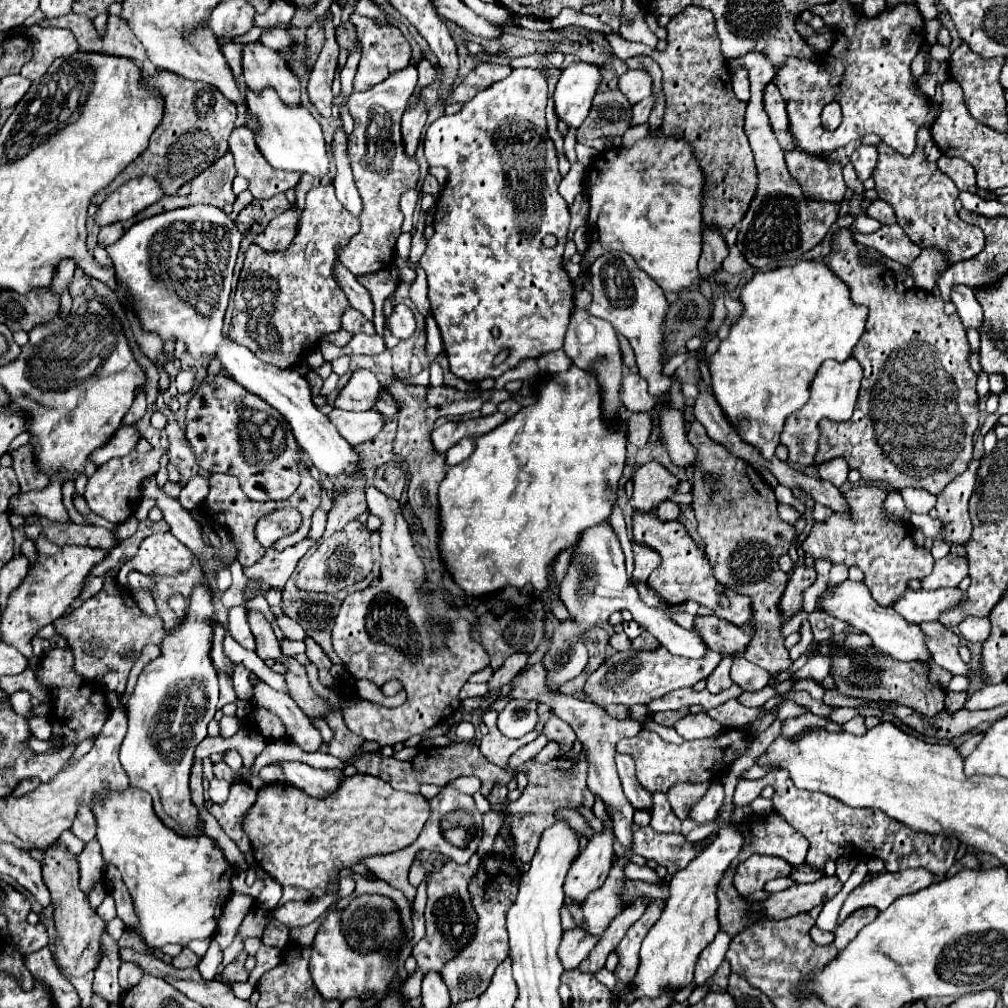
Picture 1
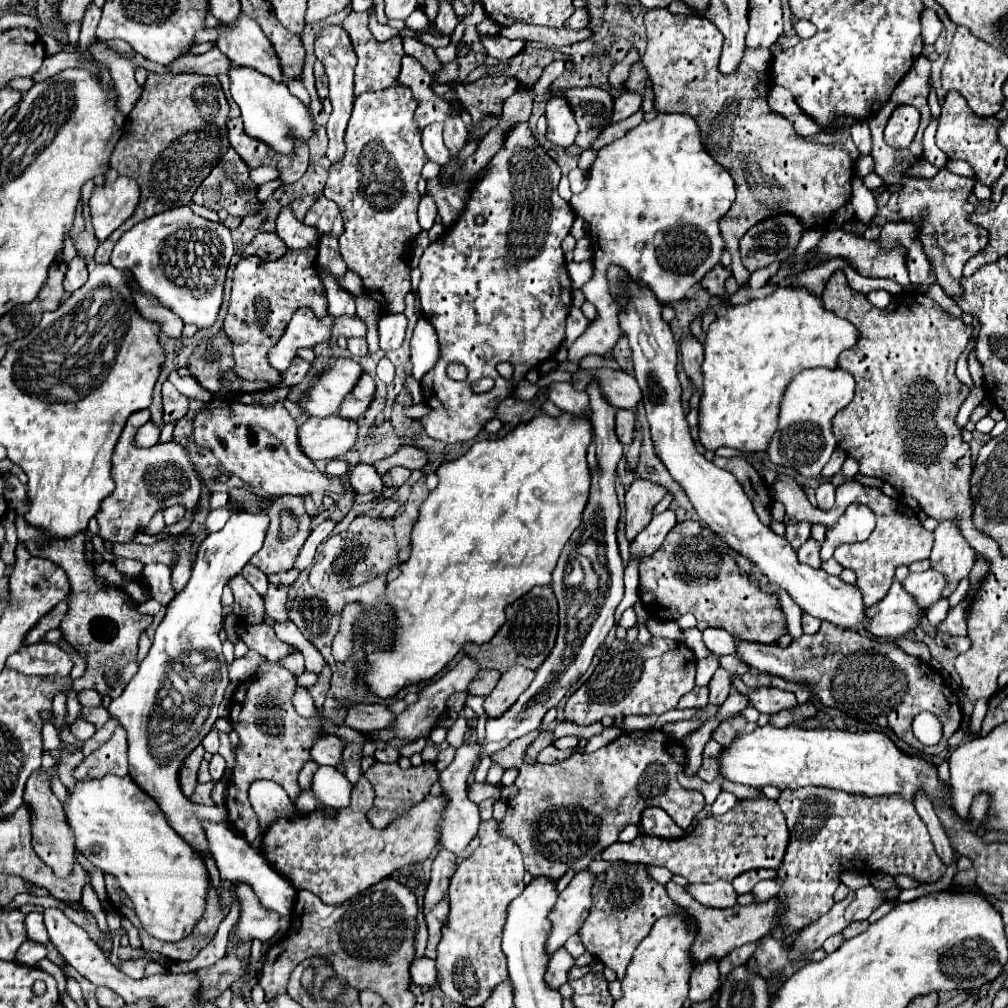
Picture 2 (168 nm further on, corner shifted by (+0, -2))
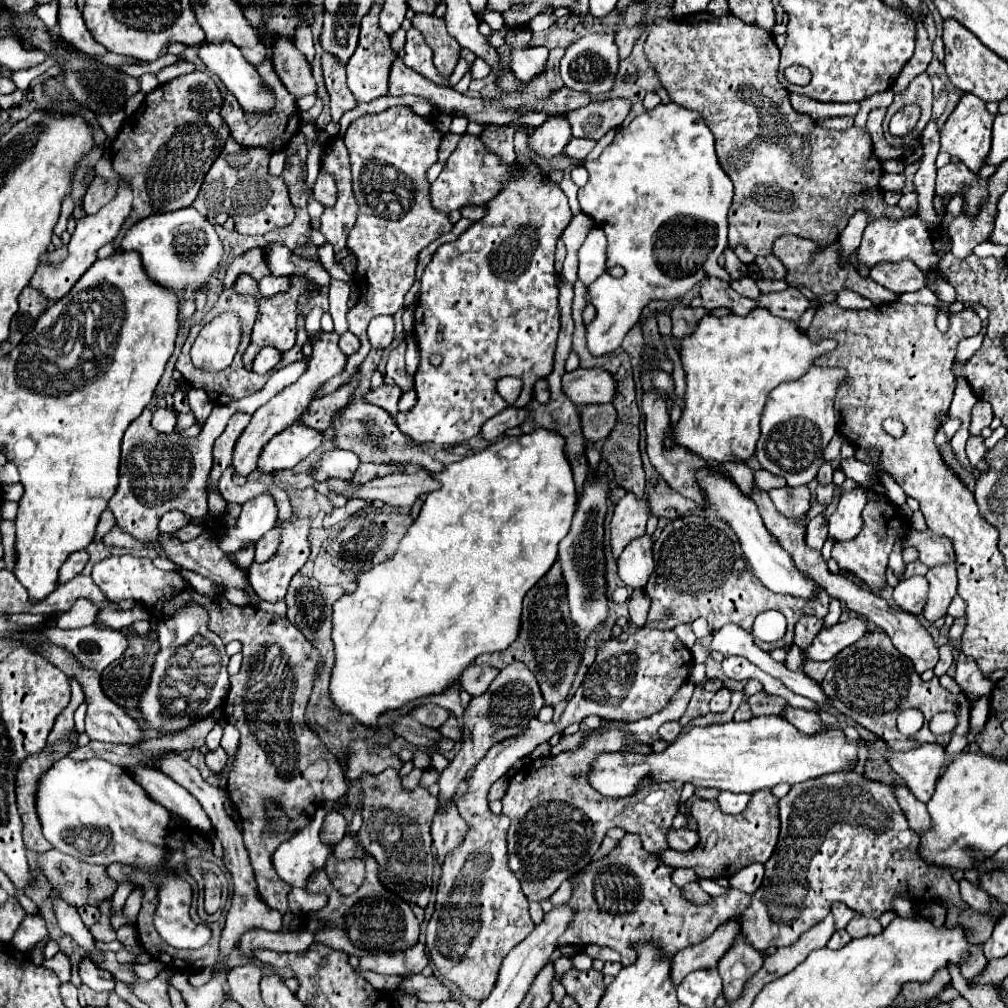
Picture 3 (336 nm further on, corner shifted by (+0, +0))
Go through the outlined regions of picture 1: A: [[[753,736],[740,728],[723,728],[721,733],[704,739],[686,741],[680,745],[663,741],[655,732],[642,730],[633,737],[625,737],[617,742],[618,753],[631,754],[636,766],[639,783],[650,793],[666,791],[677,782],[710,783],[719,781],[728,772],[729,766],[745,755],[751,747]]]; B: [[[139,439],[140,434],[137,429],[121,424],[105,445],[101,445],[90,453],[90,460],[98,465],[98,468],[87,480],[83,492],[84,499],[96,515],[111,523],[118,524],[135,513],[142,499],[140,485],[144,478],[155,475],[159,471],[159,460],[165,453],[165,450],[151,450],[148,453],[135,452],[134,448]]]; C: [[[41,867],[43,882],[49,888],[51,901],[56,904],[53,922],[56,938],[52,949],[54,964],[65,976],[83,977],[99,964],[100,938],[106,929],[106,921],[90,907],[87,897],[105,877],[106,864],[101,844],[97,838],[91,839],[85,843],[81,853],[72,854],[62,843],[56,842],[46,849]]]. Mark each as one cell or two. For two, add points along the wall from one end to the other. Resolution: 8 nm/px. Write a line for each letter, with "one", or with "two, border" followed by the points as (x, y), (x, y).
A: one
B: two, border (134, 451), (130, 451), (124, 456), (110, 458), (98, 466)
C: two, border (76, 854), (75, 858), (79, 875), (78, 887), (86, 896)

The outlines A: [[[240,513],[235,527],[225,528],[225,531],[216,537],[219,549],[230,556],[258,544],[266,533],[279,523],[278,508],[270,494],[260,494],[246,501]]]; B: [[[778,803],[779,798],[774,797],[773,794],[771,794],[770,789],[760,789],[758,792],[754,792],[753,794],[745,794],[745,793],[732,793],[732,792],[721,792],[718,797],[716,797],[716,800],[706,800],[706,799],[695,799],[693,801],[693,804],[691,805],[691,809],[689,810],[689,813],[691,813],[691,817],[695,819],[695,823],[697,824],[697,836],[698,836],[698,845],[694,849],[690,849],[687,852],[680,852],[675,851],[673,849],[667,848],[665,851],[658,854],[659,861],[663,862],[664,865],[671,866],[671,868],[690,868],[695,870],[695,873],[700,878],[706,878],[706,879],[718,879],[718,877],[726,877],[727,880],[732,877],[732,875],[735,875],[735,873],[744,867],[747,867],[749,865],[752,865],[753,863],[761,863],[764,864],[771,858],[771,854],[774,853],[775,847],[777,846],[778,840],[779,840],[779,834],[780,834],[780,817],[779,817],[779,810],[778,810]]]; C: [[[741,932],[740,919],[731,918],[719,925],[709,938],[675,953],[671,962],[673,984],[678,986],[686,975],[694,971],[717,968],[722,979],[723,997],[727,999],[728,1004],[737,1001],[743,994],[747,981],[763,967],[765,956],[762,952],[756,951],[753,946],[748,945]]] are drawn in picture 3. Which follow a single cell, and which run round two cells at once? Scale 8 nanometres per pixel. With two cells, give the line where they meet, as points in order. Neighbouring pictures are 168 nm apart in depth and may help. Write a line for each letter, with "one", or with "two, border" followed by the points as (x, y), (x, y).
A: one
B: two, border (750, 794), (745, 808), (737, 814), (726, 814), (718, 807), (716, 800)
C: two, border (740, 933), (717, 961), (716, 967)

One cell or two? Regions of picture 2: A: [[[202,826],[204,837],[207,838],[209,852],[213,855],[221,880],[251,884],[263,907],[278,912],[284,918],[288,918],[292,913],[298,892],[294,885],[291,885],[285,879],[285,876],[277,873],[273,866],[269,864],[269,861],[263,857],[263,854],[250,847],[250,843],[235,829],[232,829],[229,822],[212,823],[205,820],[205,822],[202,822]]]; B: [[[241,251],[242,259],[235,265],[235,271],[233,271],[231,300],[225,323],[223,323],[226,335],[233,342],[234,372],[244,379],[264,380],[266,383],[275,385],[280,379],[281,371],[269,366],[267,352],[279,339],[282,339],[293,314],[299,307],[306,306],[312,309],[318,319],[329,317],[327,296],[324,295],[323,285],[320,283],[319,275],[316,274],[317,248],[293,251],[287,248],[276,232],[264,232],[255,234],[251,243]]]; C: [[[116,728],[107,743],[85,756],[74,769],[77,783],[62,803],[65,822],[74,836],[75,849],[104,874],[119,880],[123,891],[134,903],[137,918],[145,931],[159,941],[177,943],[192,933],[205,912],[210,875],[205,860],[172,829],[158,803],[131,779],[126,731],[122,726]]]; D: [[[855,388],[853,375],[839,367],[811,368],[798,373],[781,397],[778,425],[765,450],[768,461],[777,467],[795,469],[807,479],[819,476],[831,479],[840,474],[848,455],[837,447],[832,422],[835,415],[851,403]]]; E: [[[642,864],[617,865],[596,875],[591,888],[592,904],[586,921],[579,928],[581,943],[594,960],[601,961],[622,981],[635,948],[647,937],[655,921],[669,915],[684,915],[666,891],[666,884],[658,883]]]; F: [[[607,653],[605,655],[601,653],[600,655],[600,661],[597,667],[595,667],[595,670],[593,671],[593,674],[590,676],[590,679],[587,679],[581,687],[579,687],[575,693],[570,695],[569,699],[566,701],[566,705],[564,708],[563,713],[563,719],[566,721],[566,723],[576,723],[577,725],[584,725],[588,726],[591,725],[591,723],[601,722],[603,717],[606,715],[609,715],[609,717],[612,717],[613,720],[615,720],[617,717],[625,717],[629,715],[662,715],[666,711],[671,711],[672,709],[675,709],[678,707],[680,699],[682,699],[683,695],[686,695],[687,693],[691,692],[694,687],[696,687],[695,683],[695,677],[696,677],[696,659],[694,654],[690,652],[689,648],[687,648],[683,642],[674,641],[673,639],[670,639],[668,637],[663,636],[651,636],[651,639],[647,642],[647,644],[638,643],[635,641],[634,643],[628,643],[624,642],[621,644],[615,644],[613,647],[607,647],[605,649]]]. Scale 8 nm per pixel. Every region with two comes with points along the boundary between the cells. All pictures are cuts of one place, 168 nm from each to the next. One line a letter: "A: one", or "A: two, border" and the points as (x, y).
A: one
B: two, border (288, 249), (281, 256), (271, 261), (263, 261), (255, 255), (242, 258)
C: two, border (127, 774), (107, 773), (98, 777), (84, 777), (77, 781)
D: two, border (836, 446), (832, 450), (828, 461), (820, 470), (821, 475)
E: one
F: one

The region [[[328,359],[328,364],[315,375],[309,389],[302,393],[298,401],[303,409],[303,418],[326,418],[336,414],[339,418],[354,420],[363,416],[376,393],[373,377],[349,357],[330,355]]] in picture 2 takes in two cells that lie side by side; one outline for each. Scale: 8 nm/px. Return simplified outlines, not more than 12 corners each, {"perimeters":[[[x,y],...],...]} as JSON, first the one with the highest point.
{"perimeters":[[[330,355],[298,401],[304,419],[335,415],[362,373]],[[362,371],[336,415],[363,416],[374,399],[373,377]]]}

